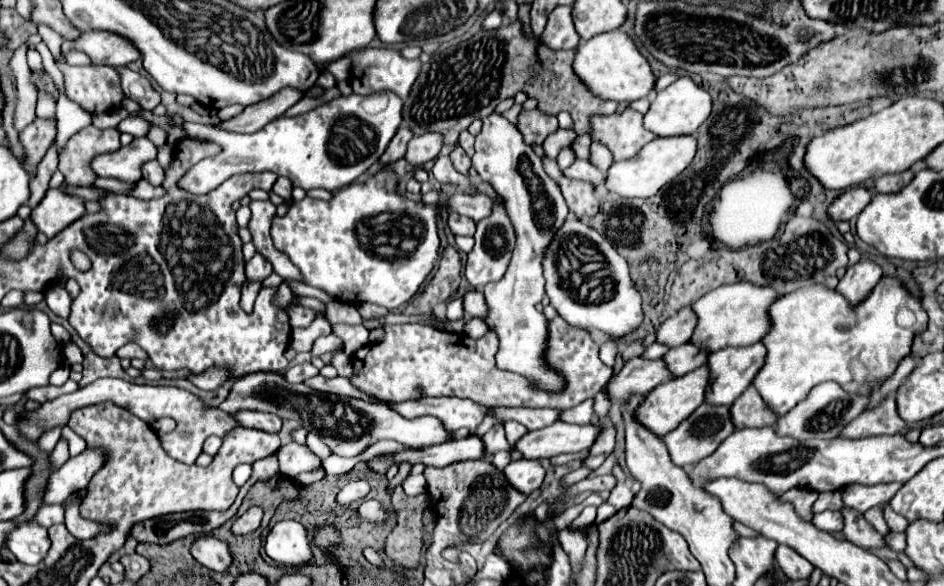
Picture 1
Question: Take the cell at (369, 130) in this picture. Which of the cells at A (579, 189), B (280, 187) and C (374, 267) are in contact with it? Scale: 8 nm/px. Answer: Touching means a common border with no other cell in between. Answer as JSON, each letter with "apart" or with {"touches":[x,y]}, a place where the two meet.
{"A":"apart","B":{"touches":[288,179]},"C":{"touches":[347,185]}}

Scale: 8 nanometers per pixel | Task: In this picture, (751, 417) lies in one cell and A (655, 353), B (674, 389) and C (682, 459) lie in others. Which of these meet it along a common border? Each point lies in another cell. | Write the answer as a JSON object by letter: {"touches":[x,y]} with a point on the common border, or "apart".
{"A":"apart","B":"apart","C":{"touches":[730,419]}}

